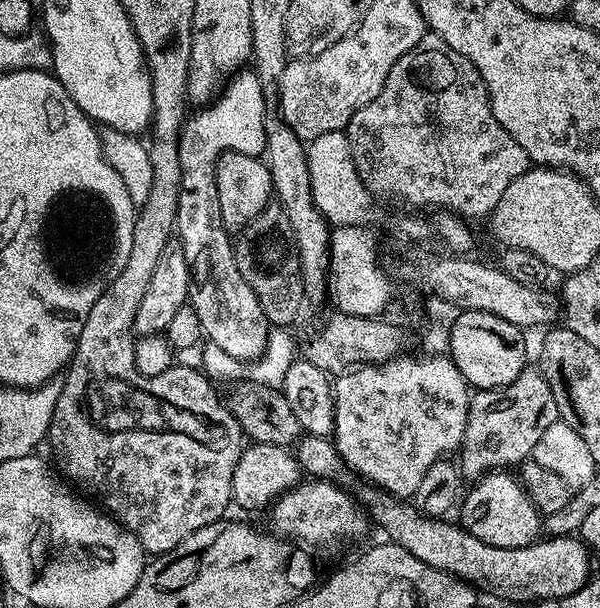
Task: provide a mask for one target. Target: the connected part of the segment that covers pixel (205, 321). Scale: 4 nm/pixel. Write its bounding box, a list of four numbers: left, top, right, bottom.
[178,72,270,363]

